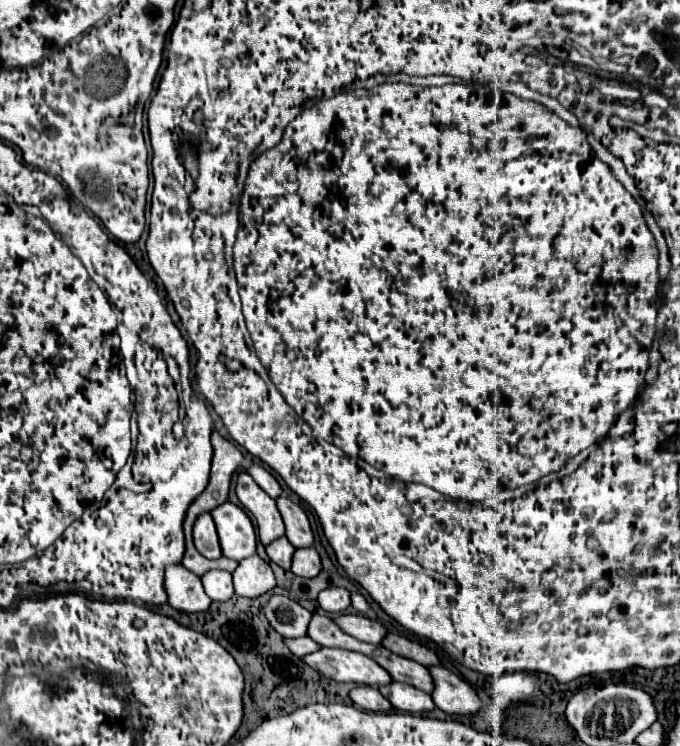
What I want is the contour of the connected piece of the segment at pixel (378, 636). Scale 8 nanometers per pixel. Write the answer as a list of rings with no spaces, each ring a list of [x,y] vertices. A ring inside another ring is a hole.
[[[338,614],[332,618],[346,634],[354,636],[356,640],[368,642],[378,646],[386,634],[384,626],[372,618],[366,618],[362,614]]]

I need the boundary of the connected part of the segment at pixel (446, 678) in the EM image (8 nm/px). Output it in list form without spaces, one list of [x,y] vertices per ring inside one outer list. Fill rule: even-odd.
[[[428,666],[428,672],[432,674],[434,690],[430,696],[436,708],[444,710],[446,714],[474,714],[482,708],[478,694],[458,674],[442,666]]]

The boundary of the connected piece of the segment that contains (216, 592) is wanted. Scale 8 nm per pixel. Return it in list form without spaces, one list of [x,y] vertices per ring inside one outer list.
[[[208,570],[208,574],[202,574],[202,584],[204,584],[206,594],[218,602],[232,598],[232,594],[234,594],[232,574],[228,574],[224,570]]]

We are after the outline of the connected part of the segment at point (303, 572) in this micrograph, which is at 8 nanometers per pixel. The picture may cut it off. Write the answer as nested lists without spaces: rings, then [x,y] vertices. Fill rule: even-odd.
[[[296,548],[294,556],[292,556],[292,572],[296,576],[304,576],[304,578],[314,578],[320,572],[320,558],[318,552],[314,548]]]

